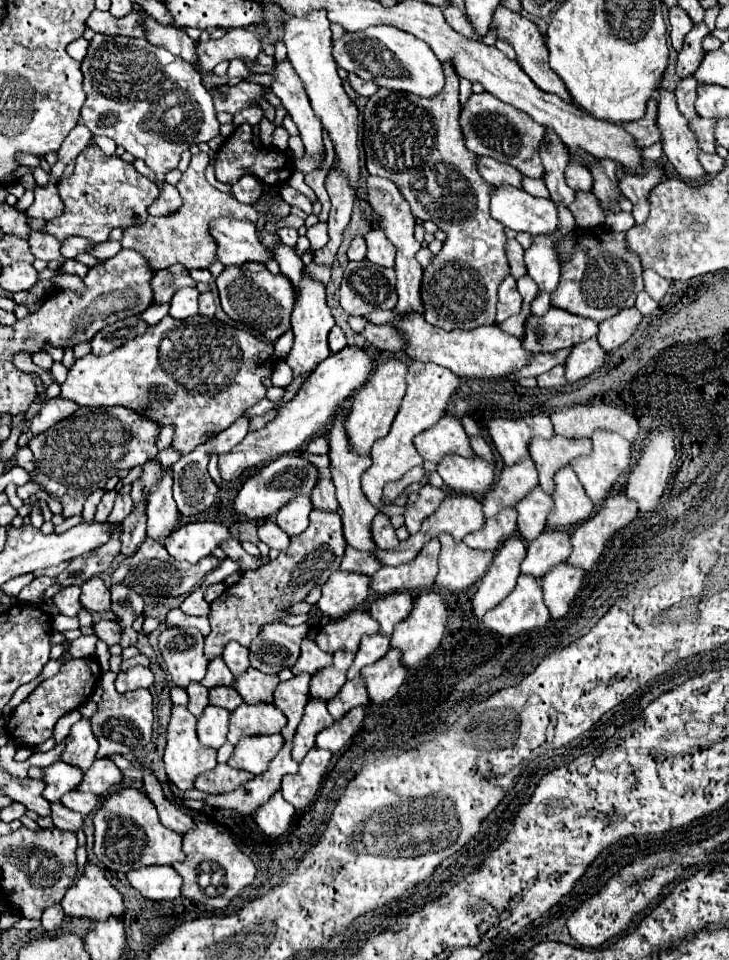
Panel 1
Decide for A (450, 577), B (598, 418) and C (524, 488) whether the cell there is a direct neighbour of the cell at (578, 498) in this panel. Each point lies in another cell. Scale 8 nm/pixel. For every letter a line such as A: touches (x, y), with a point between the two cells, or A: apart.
A: apart
B: apart
C: apart

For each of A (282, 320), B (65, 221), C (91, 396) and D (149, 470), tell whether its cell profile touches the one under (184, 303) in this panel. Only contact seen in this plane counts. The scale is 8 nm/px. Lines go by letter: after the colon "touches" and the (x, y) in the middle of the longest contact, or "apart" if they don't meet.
A: apart
B: apart
C: touches (181, 319)
D: apart

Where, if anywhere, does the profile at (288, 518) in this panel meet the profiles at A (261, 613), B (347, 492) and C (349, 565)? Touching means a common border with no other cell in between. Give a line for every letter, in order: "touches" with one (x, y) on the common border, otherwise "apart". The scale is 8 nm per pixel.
A: touches (307, 525)
B: apart
C: apart

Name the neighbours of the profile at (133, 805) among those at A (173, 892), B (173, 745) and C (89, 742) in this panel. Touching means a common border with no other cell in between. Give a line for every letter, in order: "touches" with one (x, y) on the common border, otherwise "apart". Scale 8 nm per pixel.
A: touches (149, 866)
B: apart
C: apart

